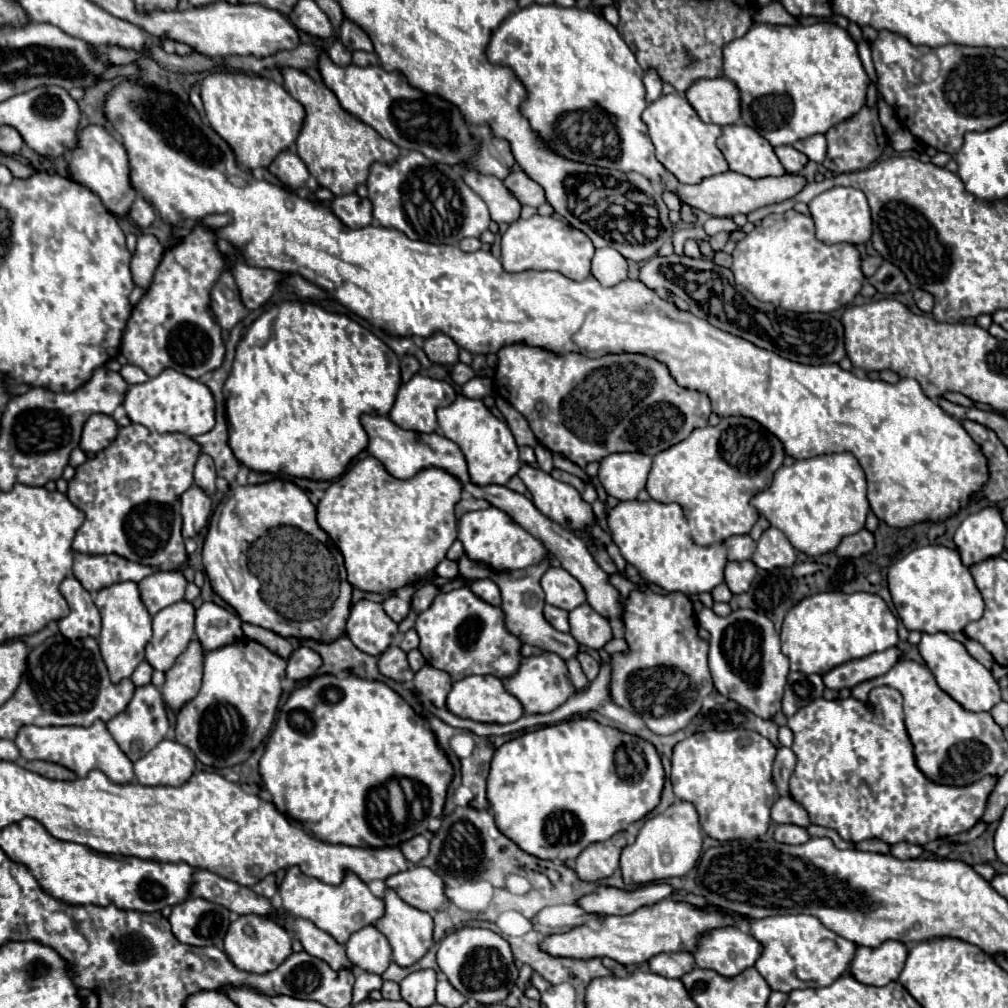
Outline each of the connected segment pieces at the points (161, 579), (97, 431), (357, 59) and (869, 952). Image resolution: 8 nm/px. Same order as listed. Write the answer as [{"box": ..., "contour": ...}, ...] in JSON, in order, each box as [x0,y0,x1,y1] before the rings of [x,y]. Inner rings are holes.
[{"box":[139,572,187,616],"contour":[[[155,572],[139,582],[141,600],[151,616],[161,608],[183,600],[187,580],[181,572]]]},{"box":[81,414,117,452],"contour":[[[93,414],[85,428],[83,428],[83,436],[81,436],[81,450],[83,452],[99,452],[105,450],[117,436],[117,422],[111,416],[105,414]]]},{"box":[353,52,377,66],"contour":[[[353,52],[353,64],[355,66],[371,66],[377,64],[377,56],[371,52]]]},{"box":[851,942,907,986],"contour":[[[883,942],[877,948],[859,946],[851,962],[851,974],[871,986],[885,986],[899,978],[907,960],[907,946],[903,942]]]}]

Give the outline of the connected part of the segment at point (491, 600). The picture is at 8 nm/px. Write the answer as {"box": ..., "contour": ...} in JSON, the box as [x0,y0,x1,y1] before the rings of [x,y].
{"box":[469,578,499,606],"contour":[[[485,578],[485,580],[475,580],[469,588],[471,588],[471,592],[473,592],[477,598],[481,598],[483,602],[487,602],[487,604],[491,604],[491,606],[499,606],[499,588],[497,588],[497,584],[495,584],[493,580],[489,580],[489,578]]]}

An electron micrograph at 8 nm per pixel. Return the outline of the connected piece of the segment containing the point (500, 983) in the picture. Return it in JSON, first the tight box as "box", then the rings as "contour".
{"box":[437,928,519,1004],"contour":[[[461,928],[449,934],[437,950],[437,964],[447,974],[453,988],[457,988],[463,996],[483,1004],[505,1002],[519,978],[509,942],[485,928]]]}

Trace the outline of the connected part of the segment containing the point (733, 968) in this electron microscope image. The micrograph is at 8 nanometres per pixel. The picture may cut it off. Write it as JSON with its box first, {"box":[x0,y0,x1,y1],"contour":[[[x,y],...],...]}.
{"box":[693,926,761,976],"contour":[[[723,926],[723,928],[709,930],[707,934],[703,934],[699,938],[693,958],[699,968],[709,968],[723,976],[735,976],[735,974],[743,972],[745,968],[753,966],[755,960],[759,958],[759,954],[761,954],[761,944],[755,938],[751,938],[747,932],[741,932],[737,926]]]}

